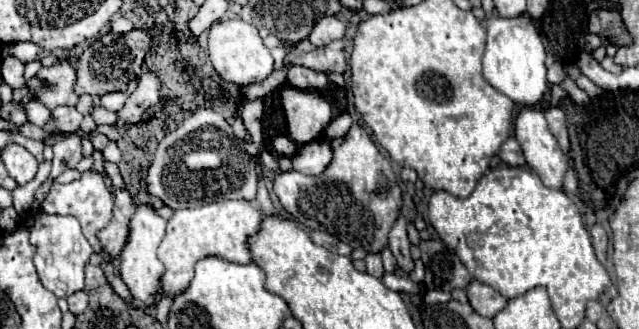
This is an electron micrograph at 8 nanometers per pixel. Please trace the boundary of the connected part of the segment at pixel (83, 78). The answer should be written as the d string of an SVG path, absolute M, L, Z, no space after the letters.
M131 30L127 34L105 34L93 46L89 46L77 62L75 94L103 96L109 92L123 92L131 78L139 78L143 58L149 52L151 36L145 30Z

